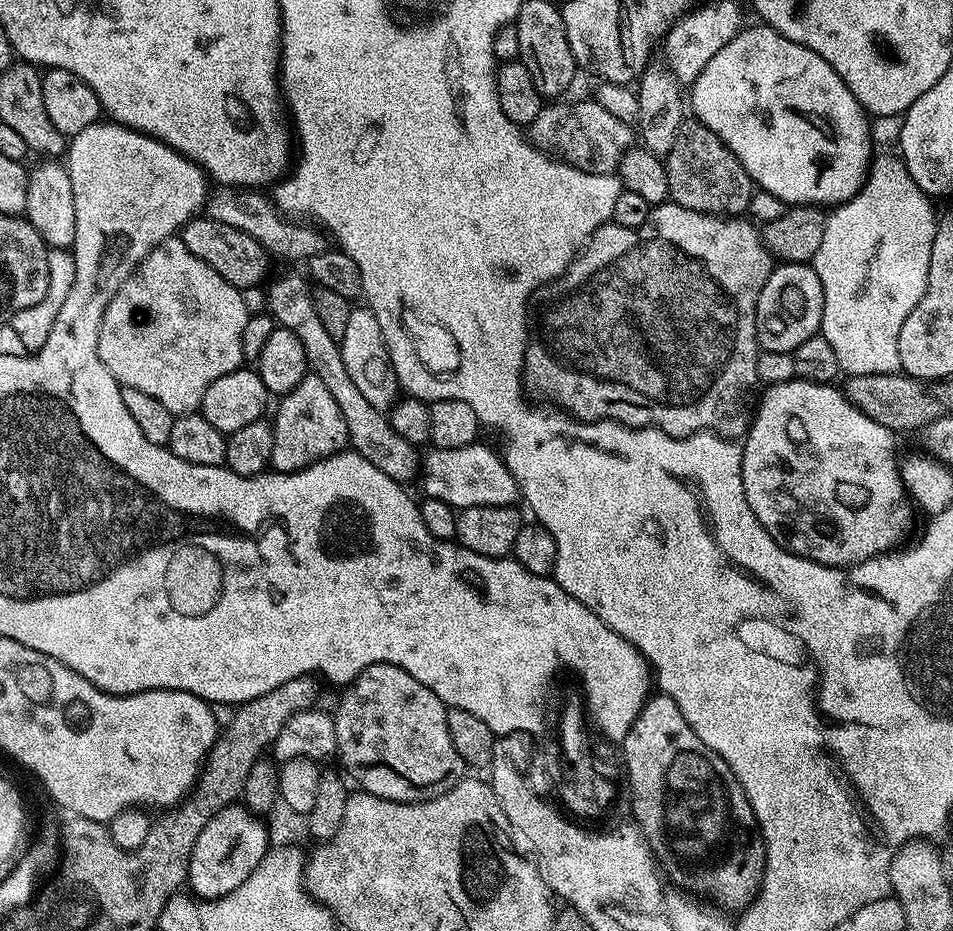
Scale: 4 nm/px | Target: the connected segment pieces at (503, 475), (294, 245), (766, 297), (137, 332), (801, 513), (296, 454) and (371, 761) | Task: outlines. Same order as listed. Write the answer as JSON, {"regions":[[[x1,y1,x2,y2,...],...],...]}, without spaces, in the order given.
{"regions":[[[477,442,461,448,433,447,432,452,424,452,422,456,422,471,419,473,419,483,424,483,423,495,429,500,441,500,451,508,462,509,470,506,512,506,517,503,518,489,514,474,504,465,499,451,491,452,483,442]],[[220,190,213,195,206,205,207,219,226,222,226,226,234,226,250,238,254,238,273,257,281,256,284,260,300,260,307,262,311,256,325,251,326,236,319,227,308,222,297,222,283,215,271,199,264,197,260,190]],[[784,262,773,267,756,307,757,345,765,352,793,353,804,341,817,335,823,305,822,282,809,263]],[[173,238,162,242,134,269,132,277,122,285,118,294,114,294,114,298,110,298,110,302,106,306,106,314,102,314,102,328,98,334,98,358,102,358,106,370,110,370,110,374,114,374,114,378,121,386,142,390,142,394,150,394,150,398,158,398,158,402,162,402,162,406,166,406,166,410,170,410,173,414,195,413,200,407,206,390,210,390,210,386,214,386,214,382,218,382,218,378,236,371,245,363,242,354,242,330,246,330,250,309,248,309,247,302,244,301,244,296,245,293,230,282,226,282,226,278,222,278,222,274,218,274,218,270,214,270,206,262,202,262,202,258,194,258,194,254,190,254,190,250,186,250,186,246,180,239]],[[797,378,790,382,769,385,763,391,754,412,754,419,742,440,742,490,746,490,746,502,750,502,750,510,754,510,758,522,762,522,762,526,783,548,805,556,807,560,828,564,831,568,850,568,853,564,861,564,884,552,893,551,901,543,899,540,912,528,914,505,900,477,898,455,896,456,897,433,891,432,886,426,878,426,874,418,866,418,866,414,862,414,862,410,850,403,839,387,834,387,836,386,831,383]],[[311,374,304,376,302,382,294,390,285,394,277,404,280,405,276,408,276,420,271,421,274,434,271,467,275,471,297,472,303,468,309,468,327,456,332,456,335,452,343,452,349,447,346,418,342,418,342,410,338,410,338,402,334,402,334,397,331,396,330,390,326,390,322,378]],[[375,664,362,670,343,692,344,697,334,711,336,751,338,760,344,763,343,771,349,777,352,775,363,791,394,802,417,804,446,794,446,790,465,779,464,759,454,750,454,742,450,742,448,708,418,678,393,664]]]}

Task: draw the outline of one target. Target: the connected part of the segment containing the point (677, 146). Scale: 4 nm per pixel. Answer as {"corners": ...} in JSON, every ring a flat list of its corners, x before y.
{"corners":[[685,118,678,126,678,138,674,138,674,146,668,151,666,157,668,169,668,194,671,203,680,204,686,210,694,210,711,216,723,216,725,218,740,218,749,211,754,185,746,174,742,162,729,150,714,134,714,130,706,127,701,120]]}

